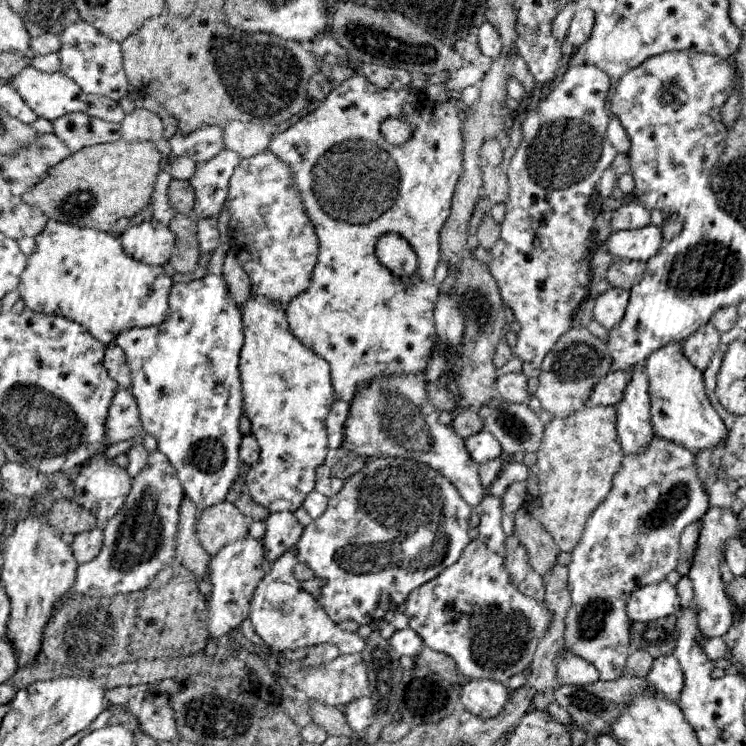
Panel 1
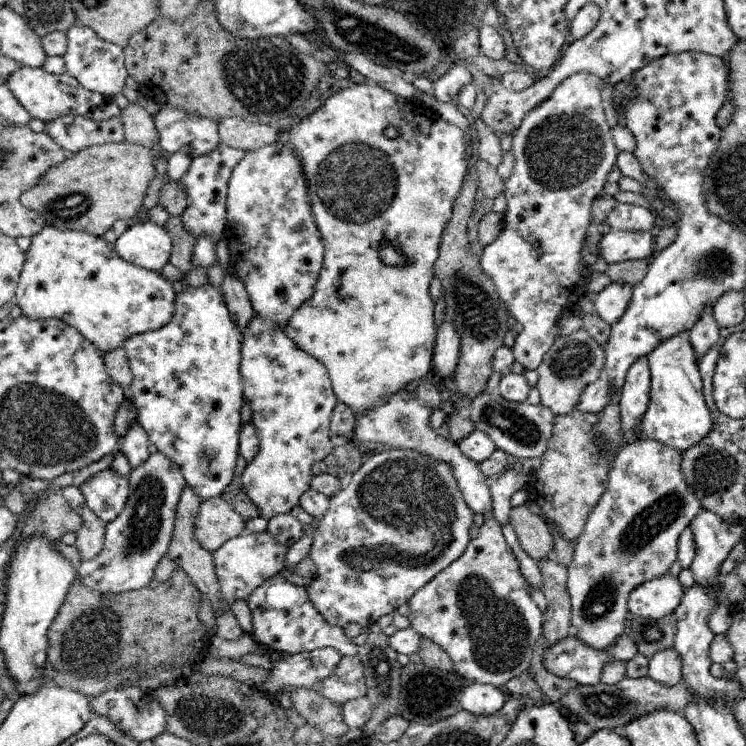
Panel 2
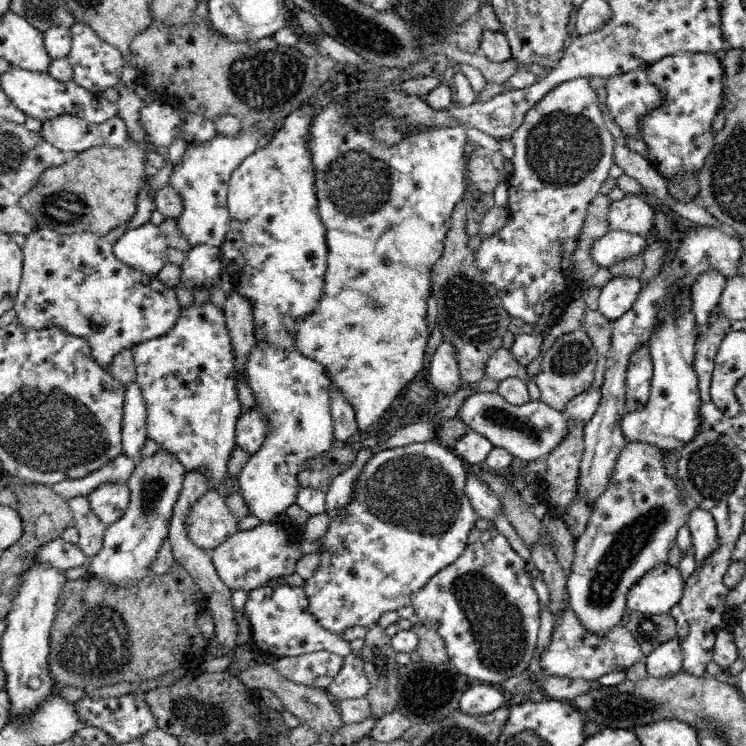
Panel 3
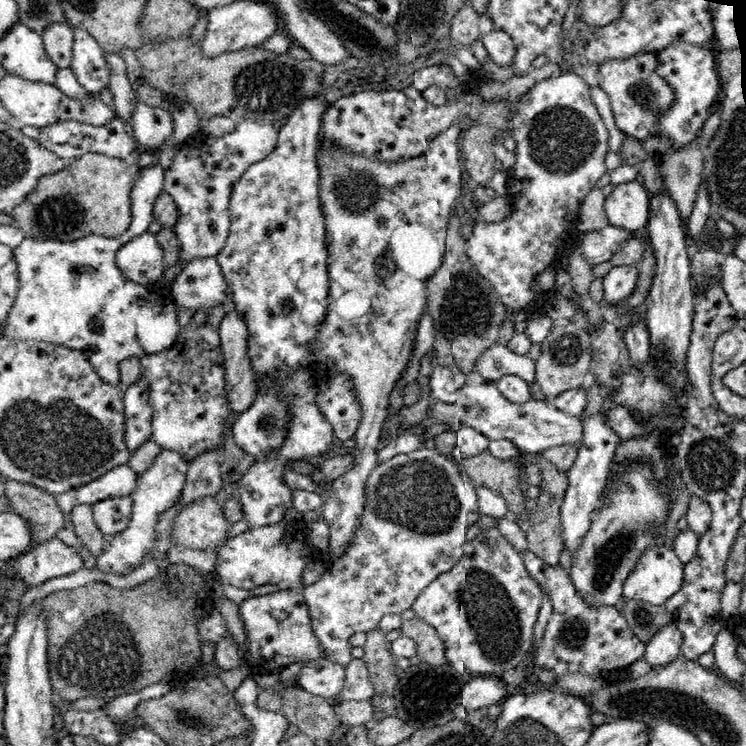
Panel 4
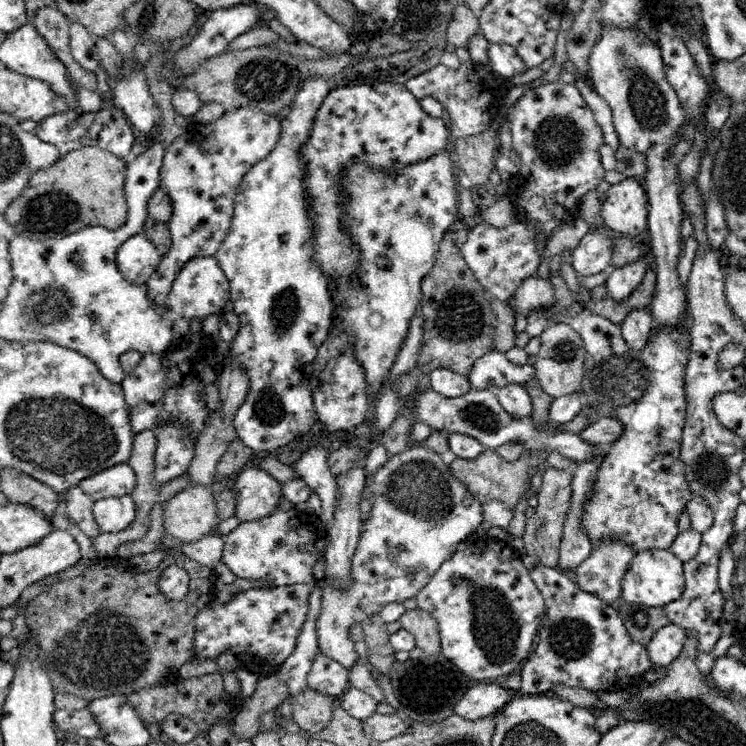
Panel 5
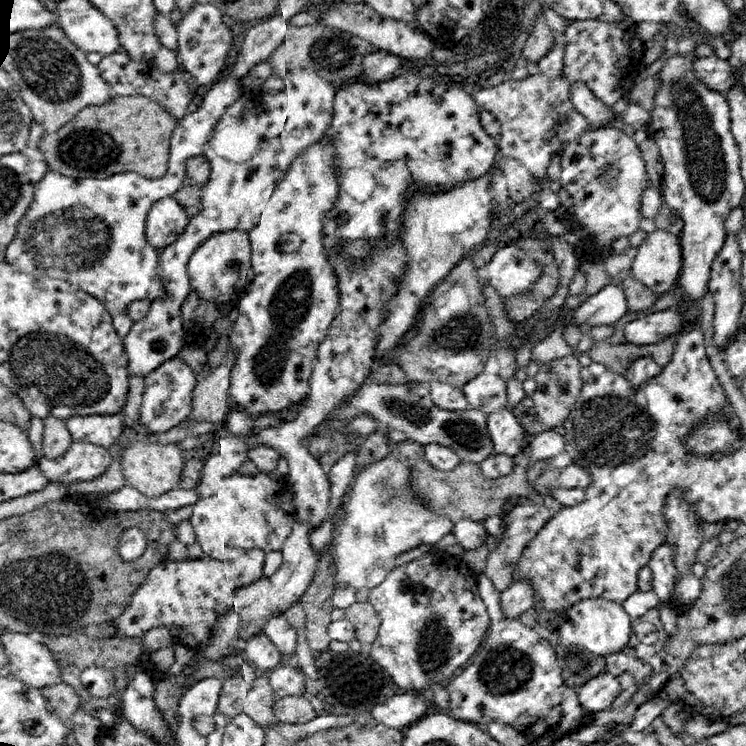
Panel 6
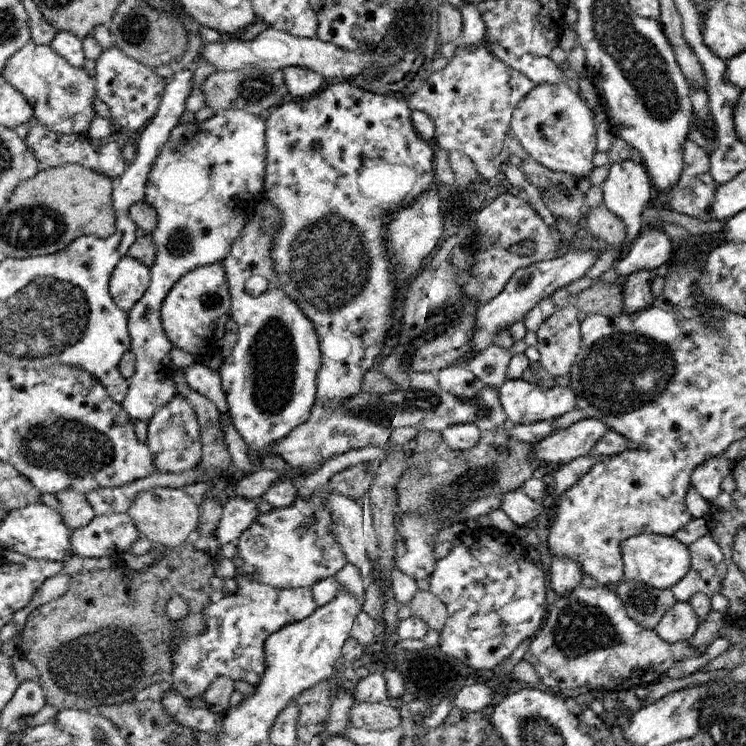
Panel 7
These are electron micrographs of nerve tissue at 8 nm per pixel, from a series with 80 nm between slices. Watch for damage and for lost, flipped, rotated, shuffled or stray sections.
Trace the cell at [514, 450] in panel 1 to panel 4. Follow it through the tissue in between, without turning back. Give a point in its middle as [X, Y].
[533, 428]

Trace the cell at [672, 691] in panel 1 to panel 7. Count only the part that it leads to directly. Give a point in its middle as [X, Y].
[679, 625]

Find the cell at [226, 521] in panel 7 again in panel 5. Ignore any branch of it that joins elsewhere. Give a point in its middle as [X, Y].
[257, 494]

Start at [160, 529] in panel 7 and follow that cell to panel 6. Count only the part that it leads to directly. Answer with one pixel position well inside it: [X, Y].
[152, 467]

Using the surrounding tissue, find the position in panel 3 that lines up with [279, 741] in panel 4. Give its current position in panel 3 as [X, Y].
[278, 735]

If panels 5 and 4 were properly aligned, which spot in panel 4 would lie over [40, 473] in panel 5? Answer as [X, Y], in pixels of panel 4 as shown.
[41, 479]

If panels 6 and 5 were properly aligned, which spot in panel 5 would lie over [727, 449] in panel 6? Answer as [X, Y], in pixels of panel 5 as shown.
[736, 371]

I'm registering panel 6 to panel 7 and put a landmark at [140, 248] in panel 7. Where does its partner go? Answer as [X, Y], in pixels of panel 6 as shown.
[181, 197]

